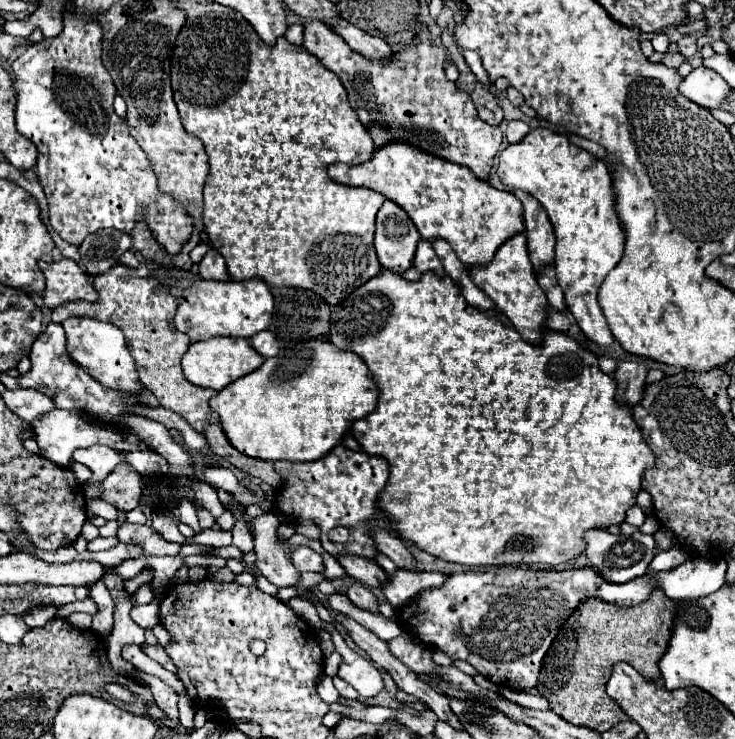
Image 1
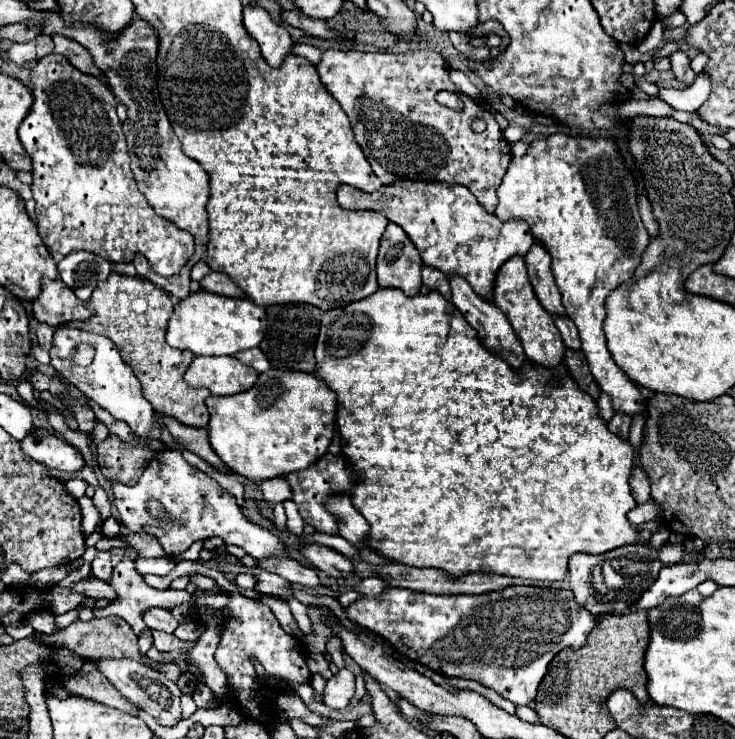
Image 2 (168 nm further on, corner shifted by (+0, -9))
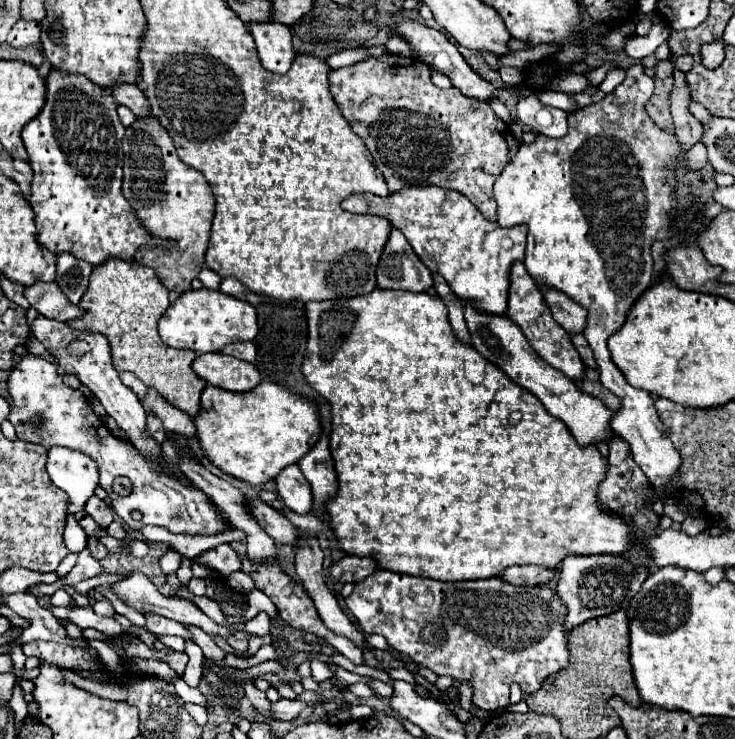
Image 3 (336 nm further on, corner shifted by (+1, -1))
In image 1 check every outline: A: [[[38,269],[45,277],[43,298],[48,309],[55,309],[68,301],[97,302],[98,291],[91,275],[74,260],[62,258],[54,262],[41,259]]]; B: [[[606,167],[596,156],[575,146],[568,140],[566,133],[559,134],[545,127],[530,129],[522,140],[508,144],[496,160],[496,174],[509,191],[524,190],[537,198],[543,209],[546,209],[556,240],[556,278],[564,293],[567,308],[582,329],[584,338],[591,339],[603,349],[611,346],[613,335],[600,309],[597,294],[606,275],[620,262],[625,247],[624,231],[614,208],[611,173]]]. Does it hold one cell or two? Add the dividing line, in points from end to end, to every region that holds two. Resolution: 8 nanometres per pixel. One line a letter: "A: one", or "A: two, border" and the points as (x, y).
A: one
B: one

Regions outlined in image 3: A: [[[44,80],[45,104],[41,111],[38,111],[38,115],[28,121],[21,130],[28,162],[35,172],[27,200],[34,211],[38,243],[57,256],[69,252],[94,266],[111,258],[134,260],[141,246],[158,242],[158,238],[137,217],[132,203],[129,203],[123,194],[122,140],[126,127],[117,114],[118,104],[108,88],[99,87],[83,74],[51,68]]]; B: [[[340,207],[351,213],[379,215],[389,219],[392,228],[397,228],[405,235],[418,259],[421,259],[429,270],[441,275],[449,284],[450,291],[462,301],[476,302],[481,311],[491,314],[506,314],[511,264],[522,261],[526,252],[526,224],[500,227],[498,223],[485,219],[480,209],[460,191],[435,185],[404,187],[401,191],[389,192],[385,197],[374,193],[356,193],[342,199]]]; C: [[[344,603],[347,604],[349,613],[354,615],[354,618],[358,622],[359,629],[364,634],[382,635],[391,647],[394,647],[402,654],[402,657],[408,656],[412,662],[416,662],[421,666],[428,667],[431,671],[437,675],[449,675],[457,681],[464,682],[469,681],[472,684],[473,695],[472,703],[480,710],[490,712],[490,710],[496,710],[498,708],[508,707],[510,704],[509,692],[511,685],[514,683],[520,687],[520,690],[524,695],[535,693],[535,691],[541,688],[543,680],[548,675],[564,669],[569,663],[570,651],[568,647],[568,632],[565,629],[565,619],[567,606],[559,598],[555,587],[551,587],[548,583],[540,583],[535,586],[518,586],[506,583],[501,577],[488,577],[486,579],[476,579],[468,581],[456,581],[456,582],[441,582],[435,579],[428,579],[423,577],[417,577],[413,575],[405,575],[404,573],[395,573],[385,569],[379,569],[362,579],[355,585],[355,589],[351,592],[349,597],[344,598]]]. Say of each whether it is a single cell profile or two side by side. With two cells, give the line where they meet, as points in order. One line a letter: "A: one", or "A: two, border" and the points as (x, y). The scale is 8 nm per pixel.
A: one
B: one
C: one

